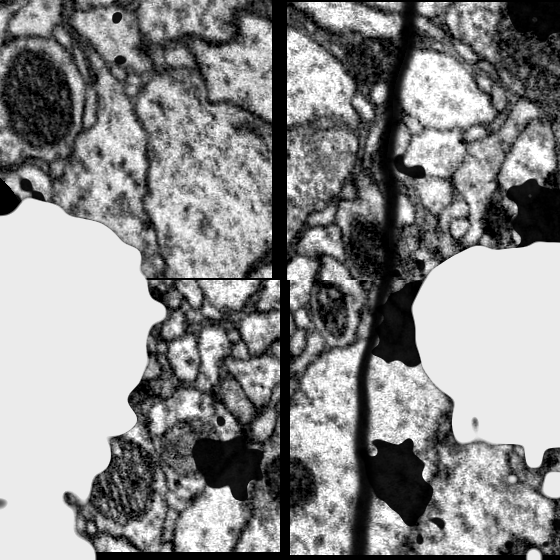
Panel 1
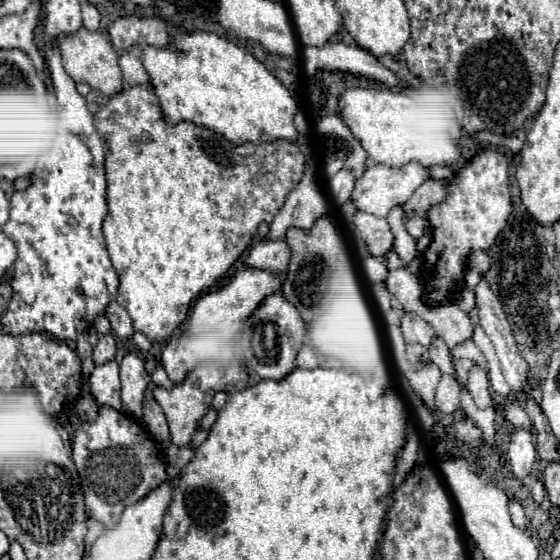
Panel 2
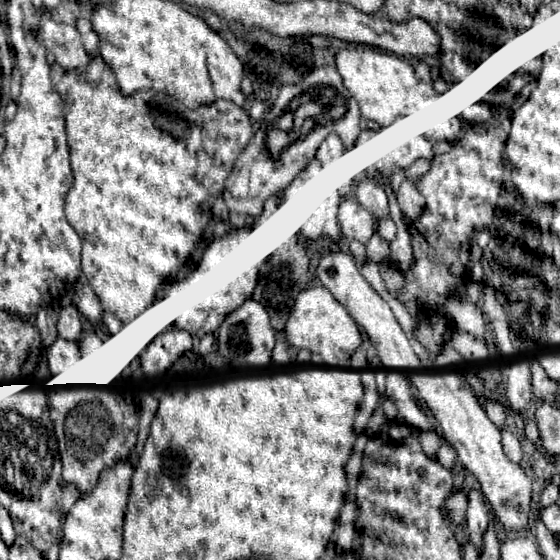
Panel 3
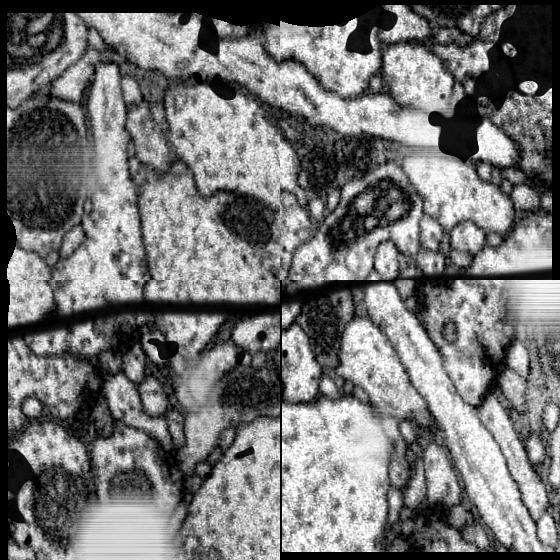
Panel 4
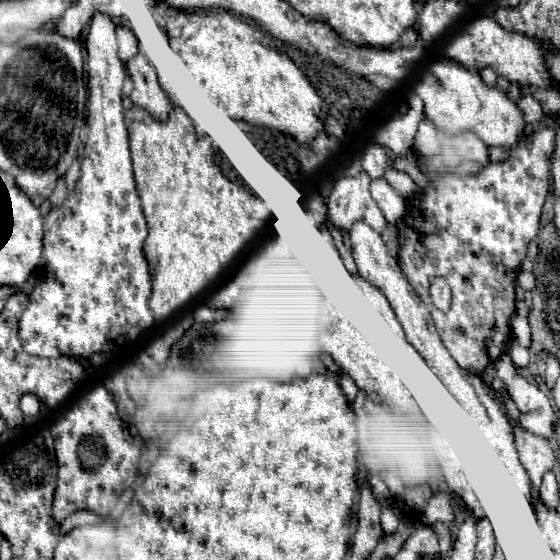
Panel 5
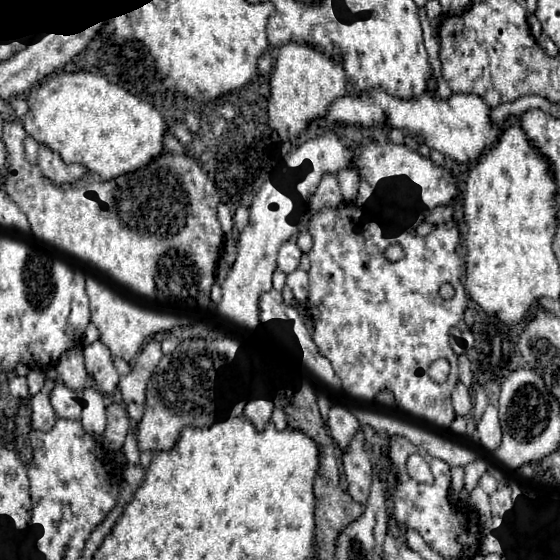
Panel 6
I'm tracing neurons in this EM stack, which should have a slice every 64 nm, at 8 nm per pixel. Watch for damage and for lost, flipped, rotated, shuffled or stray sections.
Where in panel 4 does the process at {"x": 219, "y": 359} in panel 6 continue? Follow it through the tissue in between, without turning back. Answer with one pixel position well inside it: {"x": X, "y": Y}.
{"x": 239, "y": 397}

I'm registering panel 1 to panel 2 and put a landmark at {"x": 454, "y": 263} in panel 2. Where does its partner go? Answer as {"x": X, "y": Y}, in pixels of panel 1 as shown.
{"x": 506, "y": 225}

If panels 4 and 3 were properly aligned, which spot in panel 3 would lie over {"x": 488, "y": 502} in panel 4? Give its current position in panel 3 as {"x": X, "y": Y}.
{"x": 448, "y": 423}

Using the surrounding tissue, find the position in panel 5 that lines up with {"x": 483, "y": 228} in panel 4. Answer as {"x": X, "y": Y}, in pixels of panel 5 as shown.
{"x": 483, "y": 137}

